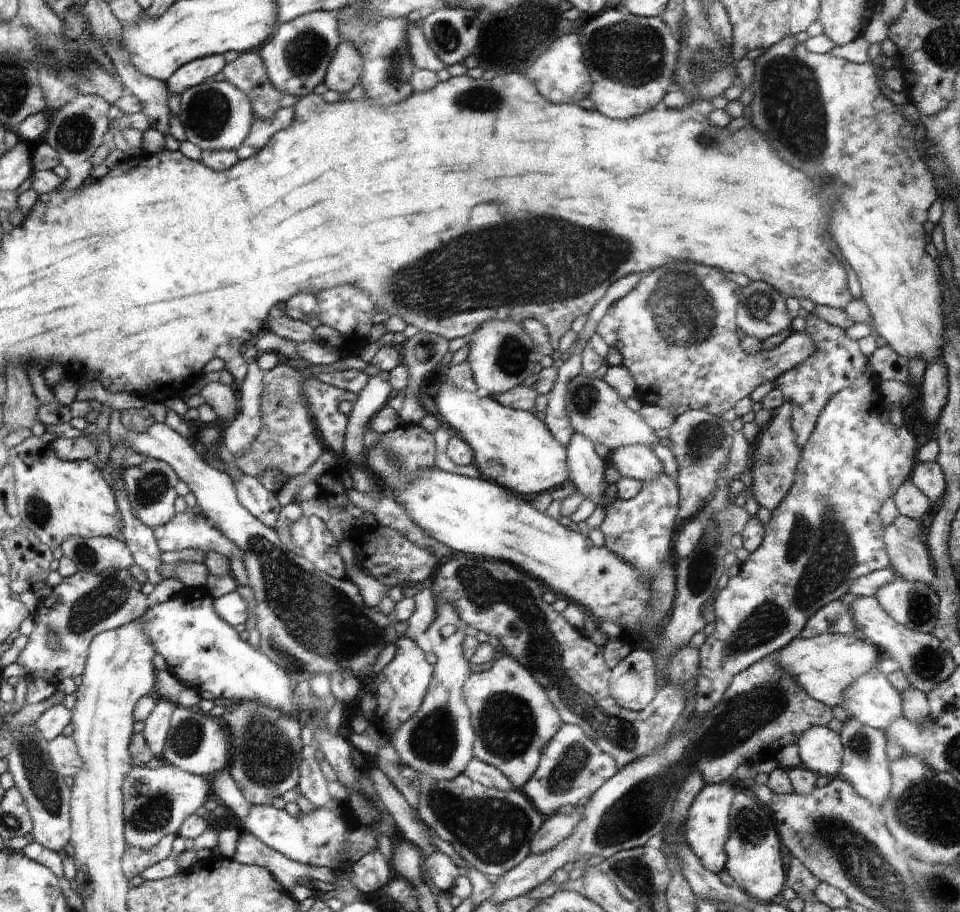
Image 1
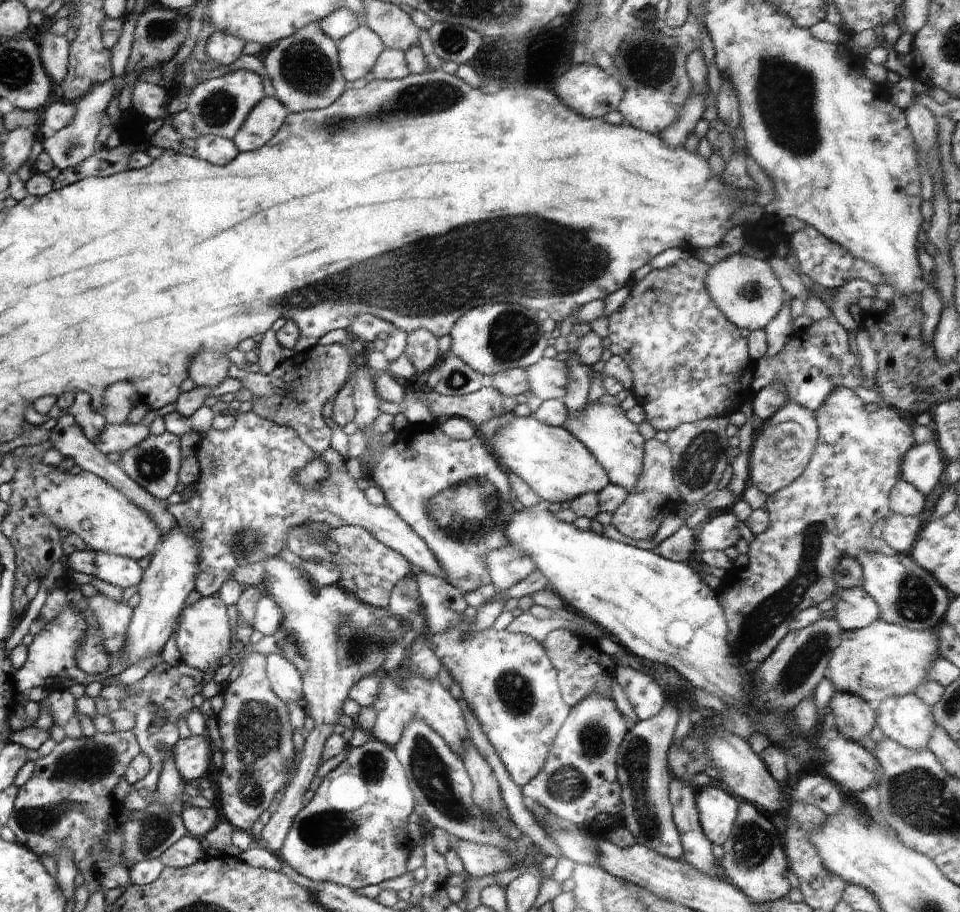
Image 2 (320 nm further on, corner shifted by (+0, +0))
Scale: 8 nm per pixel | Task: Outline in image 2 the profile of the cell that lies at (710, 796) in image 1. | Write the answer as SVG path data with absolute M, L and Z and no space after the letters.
M714 784L696 795L699 819L706 838L712 844L723 845L738 818L738 800L730 795L729 790L722 790Z

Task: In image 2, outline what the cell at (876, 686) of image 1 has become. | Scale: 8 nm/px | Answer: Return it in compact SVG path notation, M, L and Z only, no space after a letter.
M916 695L886 698L873 709L885 737L915 751L929 748L937 724L931 707Z

